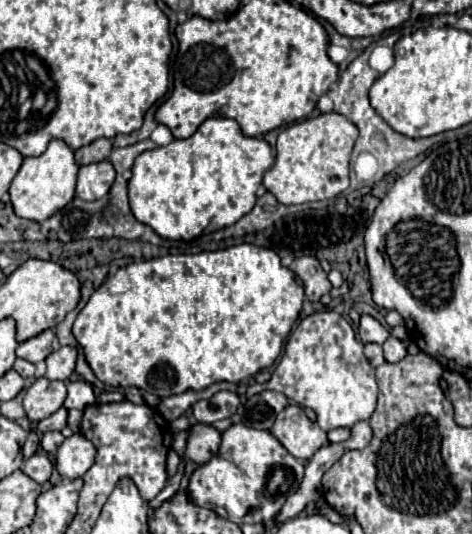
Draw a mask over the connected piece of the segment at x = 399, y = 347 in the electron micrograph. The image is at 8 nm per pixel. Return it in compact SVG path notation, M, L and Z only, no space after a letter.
M389 337L389 339L383 343L385 361L387 361L387 363L397 363L397 361L401 361L401 359L407 355L407 345L409 345L409 339L399 341L399 339L395 339L395 337Z

